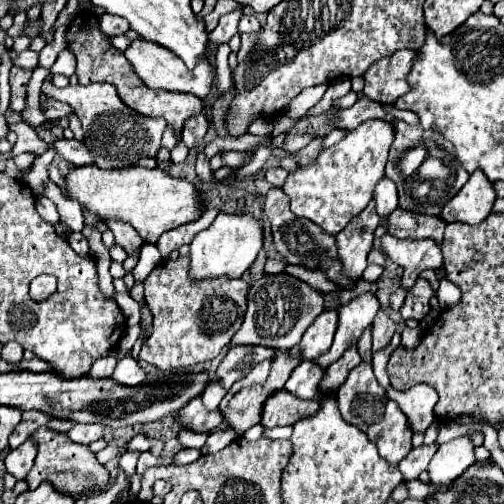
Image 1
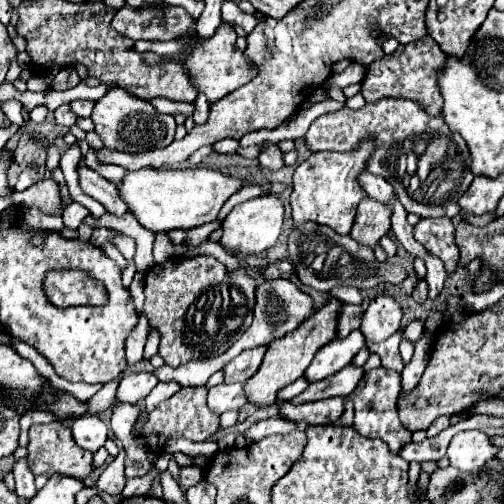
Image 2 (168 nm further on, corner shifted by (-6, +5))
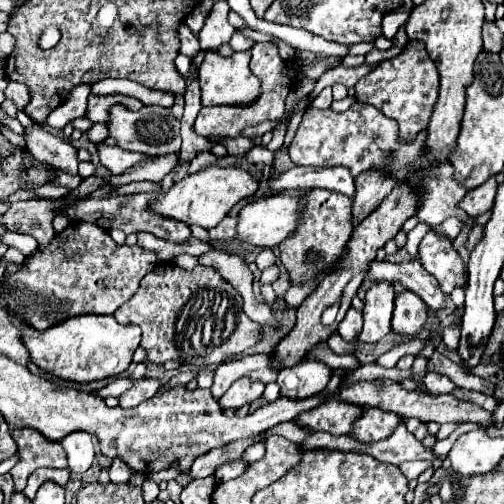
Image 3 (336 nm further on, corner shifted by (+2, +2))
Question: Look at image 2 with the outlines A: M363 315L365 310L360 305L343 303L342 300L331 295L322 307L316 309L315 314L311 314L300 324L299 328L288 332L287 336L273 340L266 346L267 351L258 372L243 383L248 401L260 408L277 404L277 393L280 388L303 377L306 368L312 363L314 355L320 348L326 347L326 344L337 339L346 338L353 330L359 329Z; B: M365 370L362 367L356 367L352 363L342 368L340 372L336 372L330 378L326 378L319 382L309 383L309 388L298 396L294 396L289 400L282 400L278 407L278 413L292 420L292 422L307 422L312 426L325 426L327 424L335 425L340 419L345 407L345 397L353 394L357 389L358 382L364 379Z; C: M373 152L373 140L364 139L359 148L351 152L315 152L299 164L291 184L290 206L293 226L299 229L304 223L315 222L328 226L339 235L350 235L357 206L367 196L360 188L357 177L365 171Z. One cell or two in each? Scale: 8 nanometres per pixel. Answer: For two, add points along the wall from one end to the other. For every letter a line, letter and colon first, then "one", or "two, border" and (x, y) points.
A: two, border (343, 303), (336, 324), (337, 338)
B: two, border (344, 397), (326, 397), (298, 404), (288, 401)
C: one

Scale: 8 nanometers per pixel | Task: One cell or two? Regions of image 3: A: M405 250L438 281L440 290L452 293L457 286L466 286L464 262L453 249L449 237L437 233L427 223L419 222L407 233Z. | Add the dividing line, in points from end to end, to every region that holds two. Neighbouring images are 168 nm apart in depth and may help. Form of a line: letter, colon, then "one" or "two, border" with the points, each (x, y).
A: two, border (431, 228), (421, 238), (417, 248), (417, 259)

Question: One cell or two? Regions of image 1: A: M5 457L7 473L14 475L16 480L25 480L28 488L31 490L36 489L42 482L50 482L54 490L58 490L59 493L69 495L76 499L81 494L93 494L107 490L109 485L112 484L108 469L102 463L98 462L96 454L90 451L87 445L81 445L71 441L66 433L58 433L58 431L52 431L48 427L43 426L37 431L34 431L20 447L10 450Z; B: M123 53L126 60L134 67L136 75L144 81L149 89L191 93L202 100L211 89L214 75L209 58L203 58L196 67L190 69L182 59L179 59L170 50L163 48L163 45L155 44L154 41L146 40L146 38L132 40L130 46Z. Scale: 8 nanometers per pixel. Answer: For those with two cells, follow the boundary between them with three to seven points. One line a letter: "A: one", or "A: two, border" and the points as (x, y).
A: two, border (31, 436), (37, 451), (25, 480)
B: one

